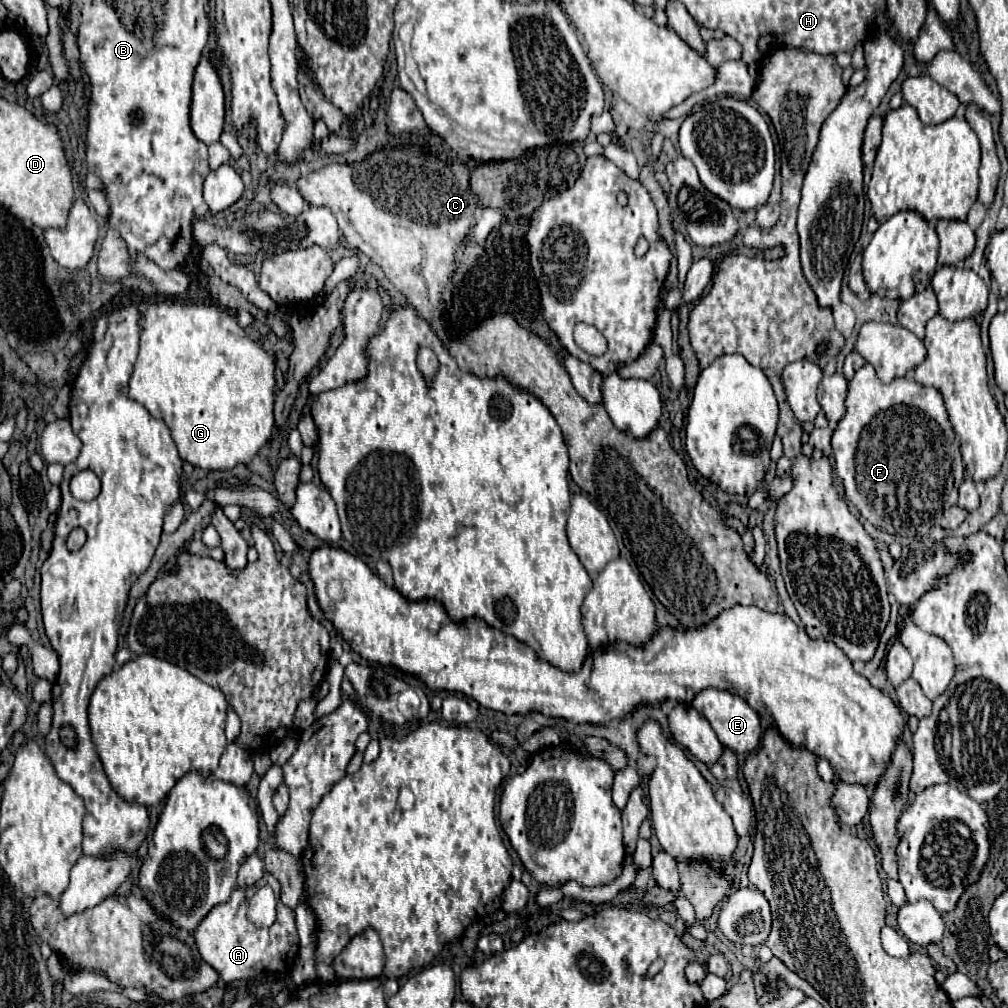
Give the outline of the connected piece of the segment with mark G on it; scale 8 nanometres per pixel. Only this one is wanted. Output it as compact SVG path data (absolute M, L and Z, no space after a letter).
M155 302L151 303L142 312L140 312L140 354L138 360L134 364L134 372L130 376L130 390L128 396L136 402L140 402L154 418L160 418L166 422L166 426L172 432L172 438L176 442L178 454L184 462L198 466L202 470L214 470L214 472L224 472L224 470L232 470L238 464L246 464L250 462L256 452L270 440L272 436L272 426L274 426L274 358L258 344L254 342L236 322L236 318L232 314L228 314L226 310L218 308L218 306L210 306L210 304L184 304L180 302Z

